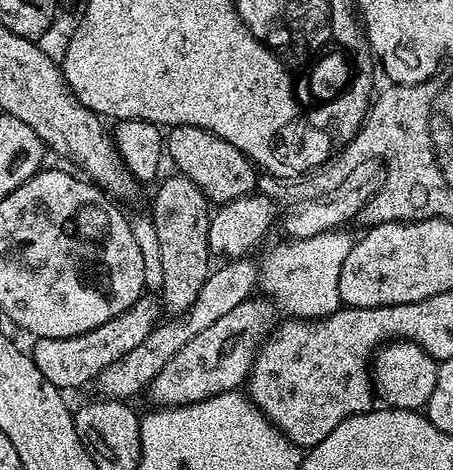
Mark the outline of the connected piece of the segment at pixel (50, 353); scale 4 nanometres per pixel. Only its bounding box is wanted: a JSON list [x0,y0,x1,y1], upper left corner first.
[30,296,162,392]

